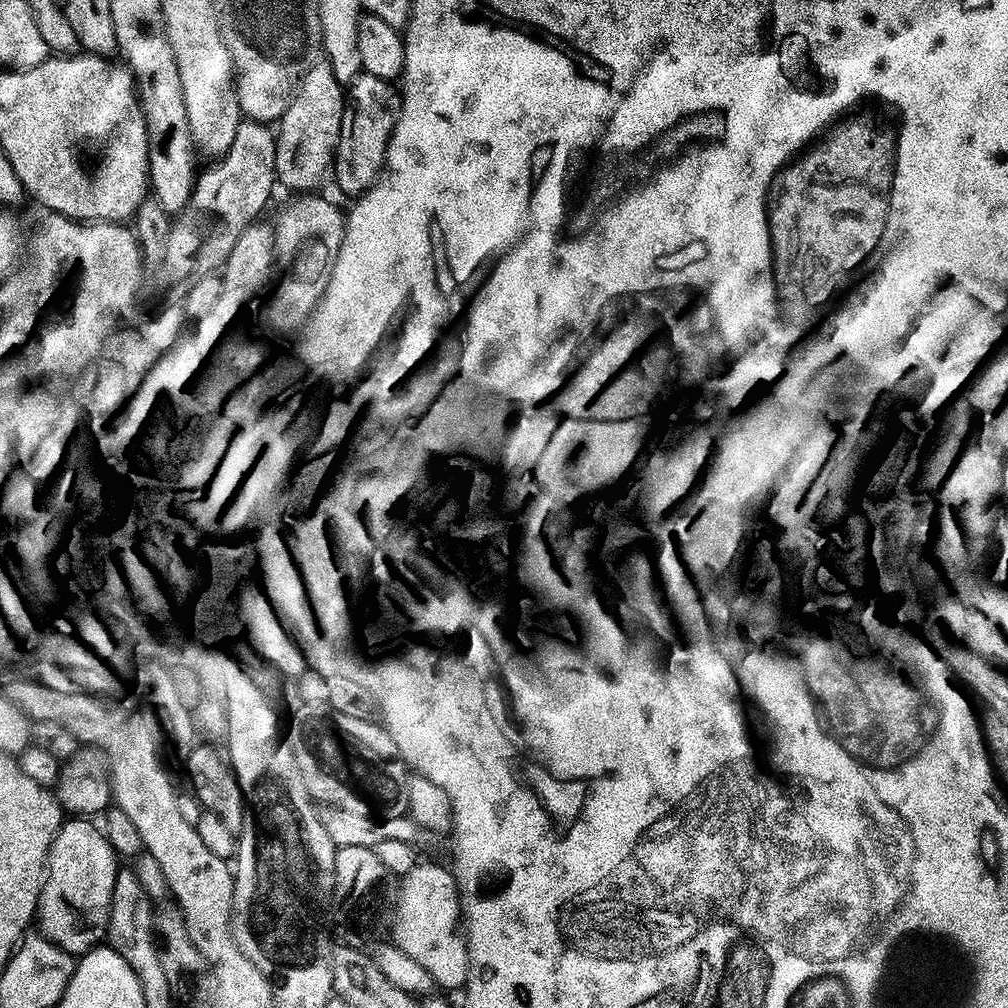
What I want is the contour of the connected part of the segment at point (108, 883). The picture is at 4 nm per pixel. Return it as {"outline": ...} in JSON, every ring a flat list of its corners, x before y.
{"outline":[[68,818,54,833,48,845,46,867,42,872,40,895,36,902,36,916,39,931,53,940,62,950,73,954,83,954,99,945,108,930,108,911,112,901,112,886,118,871,118,857,111,846,98,834,95,823,84,818]]}

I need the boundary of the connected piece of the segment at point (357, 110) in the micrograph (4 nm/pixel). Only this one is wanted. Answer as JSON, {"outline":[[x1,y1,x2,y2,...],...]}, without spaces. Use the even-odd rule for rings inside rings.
{"outline":[[363,70,346,86,345,110,333,155,332,175,336,178,337,186,350,196,367,191,383,169,388,138,395,124,394,92,392,96,390,88,389,81]]}

